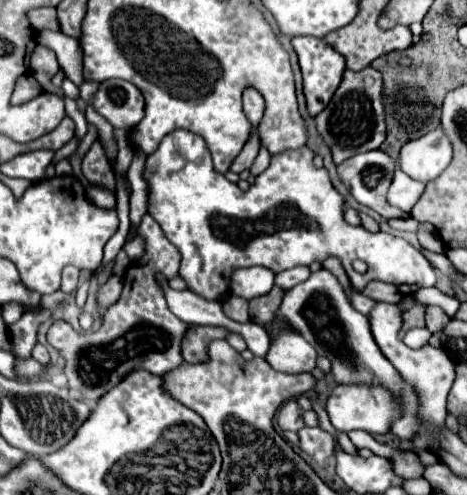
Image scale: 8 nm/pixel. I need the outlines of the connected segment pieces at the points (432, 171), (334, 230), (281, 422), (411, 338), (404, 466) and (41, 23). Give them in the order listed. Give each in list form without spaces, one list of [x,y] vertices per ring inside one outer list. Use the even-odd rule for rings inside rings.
[[[441,129],[413,139],[401,147],[399,167],[421,183],[429,183],[443,173],[451,161],[451,143]]]
[[[177,129],[177,131],[173,131],[173,133],[169,133],[169,135],[161,141],[159,149],[157,149],[153,155],[149,155],[149,159],[147,159],[147,163],[145,163],[145,179],[147,179],[147,183],[149,183],[149,215],[151,215],[157,223],[161,223],[161,229],[163,229],[163,233],[167,235],[167,239],[179,249],[179,253],[181,253],[179,275],[185,279],[189,291],[201,295],[201,297],[207,299],[207,301],[217,301],[217,299],[223,299],[225,295],[229,295],[227,289],[229,289],[229,281],[231,281],[233,271],[235,271],[235,269],[241,269],[241,267],[251,267],[251,265],[243,265],[243,263],[269,263],[267,267],[269,267],[269,269],[277,269],[277,273],[279,273],[279,271],[291,269],[291,267],[295,267],[295,265],[311,265],[315,259],[317,259],[317,261],[323,261],[327,255],[335,255],[335,257],[341,259],[341,263],[343,263],[343,267],[345,267],[345,271],[347,271],[347,275],[349,275],[349,279],[351,279],[351,283],[353,283],[353,289],[357,289],[357,291],[361,291],[361,289],[363,289],[369,281],[373,281],[373,279],[389,281],[389,283],[393,283],[393,285],[395,285],[401,293],[405,293],[405,295],[413,295],[413,293],[415,293],[417,289],[421,289],[421,287],[431,287],[431,285],[435,285],[437,277],[435,277],[435,273],[433,273],[433,267],[431,267],[429,261],[427,261],[417,249],[413,249],[405,239],[395,237],[395,235],[389,235],[389,233],[383,233],[383,231],[371,233],[371,231],[367,231],[363,225],[357,225],[357,227],[355,227],[355,225],[347,225],[347,223],[343,221],[343,203],[345,203],[345,201],[343,201],[343,197],[333,189],[327,171],[325,171],[325,169],[317,169],[317,167],[313,165],[313,157],[315,157],[315,153],[313,153],[309,147],[299,147],[297,151],[283,151],[281,155],[273,155],[273,157],[271,157],[271,165],[257,177],[257,181],[255,181],[247,191],[241,191],[241,189],[239,189],[235,183],[231,183],[225,175],[221,175],[221,173],[217,173],[217,171],[213,169],[209,149],[207,149],[207,145],[203,143],[203,139],[197,137],[195,133],[183,133],[183,129]],[[357,259],[367,265],[367,269],[365,269],[363,273],[355,271],[355,267],[353,267],[353,261],[357,261]]]
[[[295,399],[287,401],[287,403],[281,407],[281,411],[279,411],[279,415],[277,415],[277,425],[279,425],[279,429],[283,429],[283,431],[295,431],[295,433],[297,433],[301,427],[305,427],[303,409],[299,407],[299,403],[297,403]]]
[[[413,327],[413,329],[409,329],[409,331],[405,333],[403,341],[405,341],[411,349],[419,349],[419,347],[423,347],[423,345],[429,341],[429,337],[431,337],[431,331],[429,331],[429,329],[425,329],[425,327]]]
[[[399,451],[391,457],[393,465],[395,465],[395,473],[401,475],[403,479],[415,479],[423,475],[423,465],[419,461],[419,457],[411,451]]]
[[[39,7],[33,11],[27,11],[27,19],[33,29],[53,29],[59,31],[59,21],[57,21],[57,11],[55,7]]]

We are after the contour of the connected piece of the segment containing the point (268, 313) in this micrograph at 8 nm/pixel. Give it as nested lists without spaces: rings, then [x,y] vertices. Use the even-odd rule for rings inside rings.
[[[277,285],[267,293],[267,295],[261,295],[261,297],[255,297],[249,301],[249,315],[251,315],[251,321],[257,323],[257,325],[265,325],[265,323],[271,323],[281,307],[281,299],[285,295],[285,289],[279,289]]]

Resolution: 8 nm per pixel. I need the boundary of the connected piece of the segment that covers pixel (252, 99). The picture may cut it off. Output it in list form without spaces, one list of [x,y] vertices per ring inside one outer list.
[[[249,87],[243,91],[243,111],[245,111],[253,131],[257,131],[261,117],[263,117],[263,111],[265,111],[265,99],[257,89]]]

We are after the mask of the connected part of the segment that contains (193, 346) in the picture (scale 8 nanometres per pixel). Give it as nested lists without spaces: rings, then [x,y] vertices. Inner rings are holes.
[[[189,327],[183,337],[183,359],[189,363],[207,359],[207,343],[213,339],[225,339],[227,331],[223,327]]]

